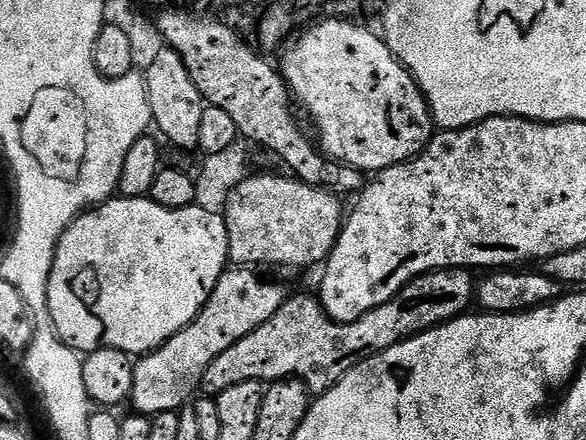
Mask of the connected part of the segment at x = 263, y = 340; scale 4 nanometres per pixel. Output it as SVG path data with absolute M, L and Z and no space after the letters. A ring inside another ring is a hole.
M435 269L418 275L406 287L402 287L398 296L382 303L382 307L374 307L374 311L366 311L366 315L362 315L362 319L354 319L354 323L338 323L325 315L323 309L314 307L313 294L312 297L308 293L300 293L297 297L289 296L282 303L282 307L278 307L278 311L274 311L274 315L270 315L270 319L262 323L262 327L254 327L250 335L238 339L234 347L222 351L222 355L218 355L218 359L214 359L210 367L206 367L206 375L202 375L200 393L208 396L208 399L215 399L222 391L227 391L229 387L235 387L238 383L271 383L289 379L302 382L309 394L325 393L339 383L351 369L358 367L358 363L406 339L416 337L435 325L444 325L448 321L453 321L455 317L465 316L473 308L477 284L477 278L471 269Z

